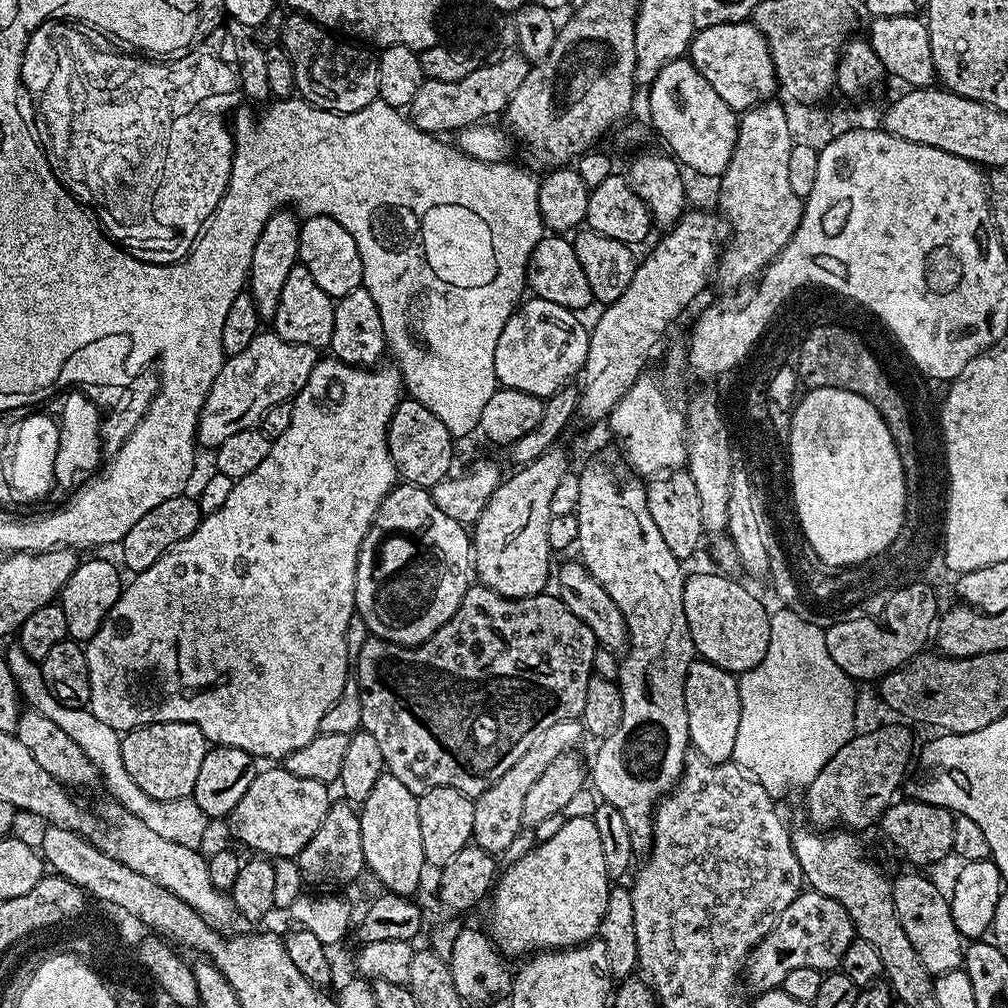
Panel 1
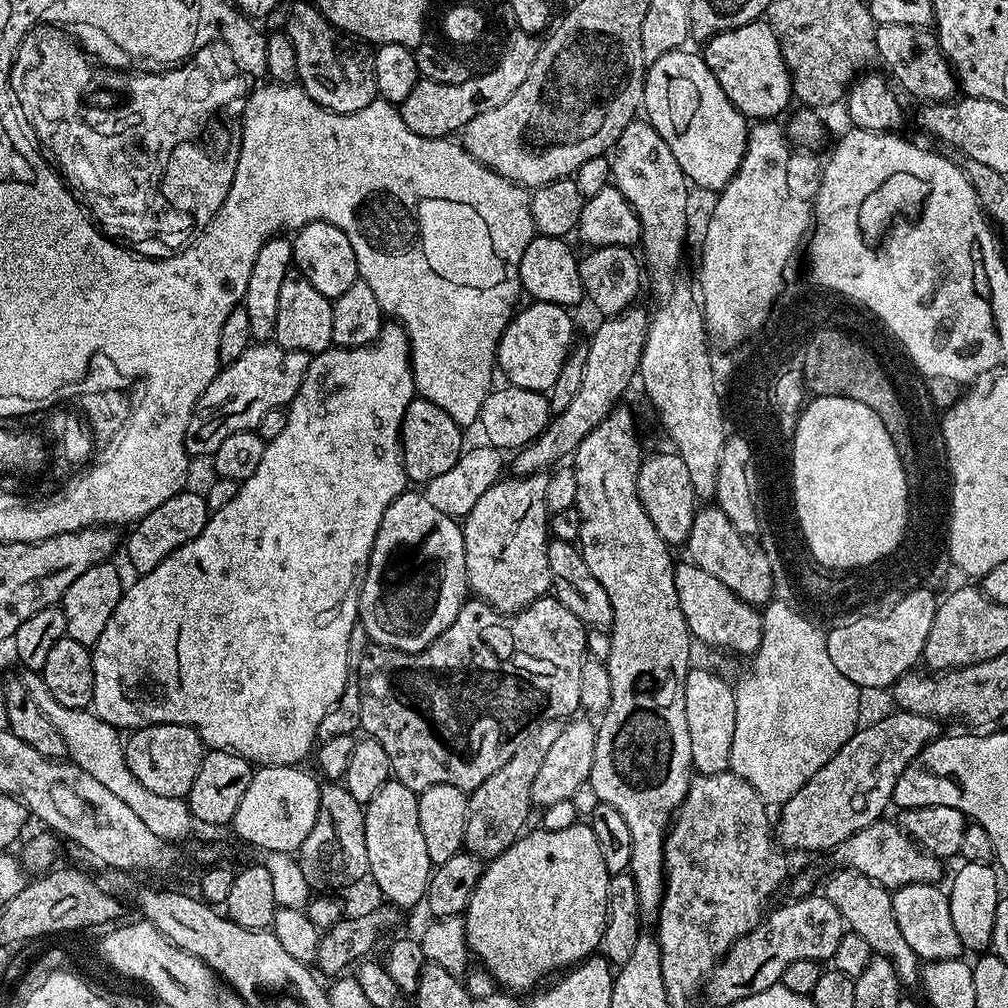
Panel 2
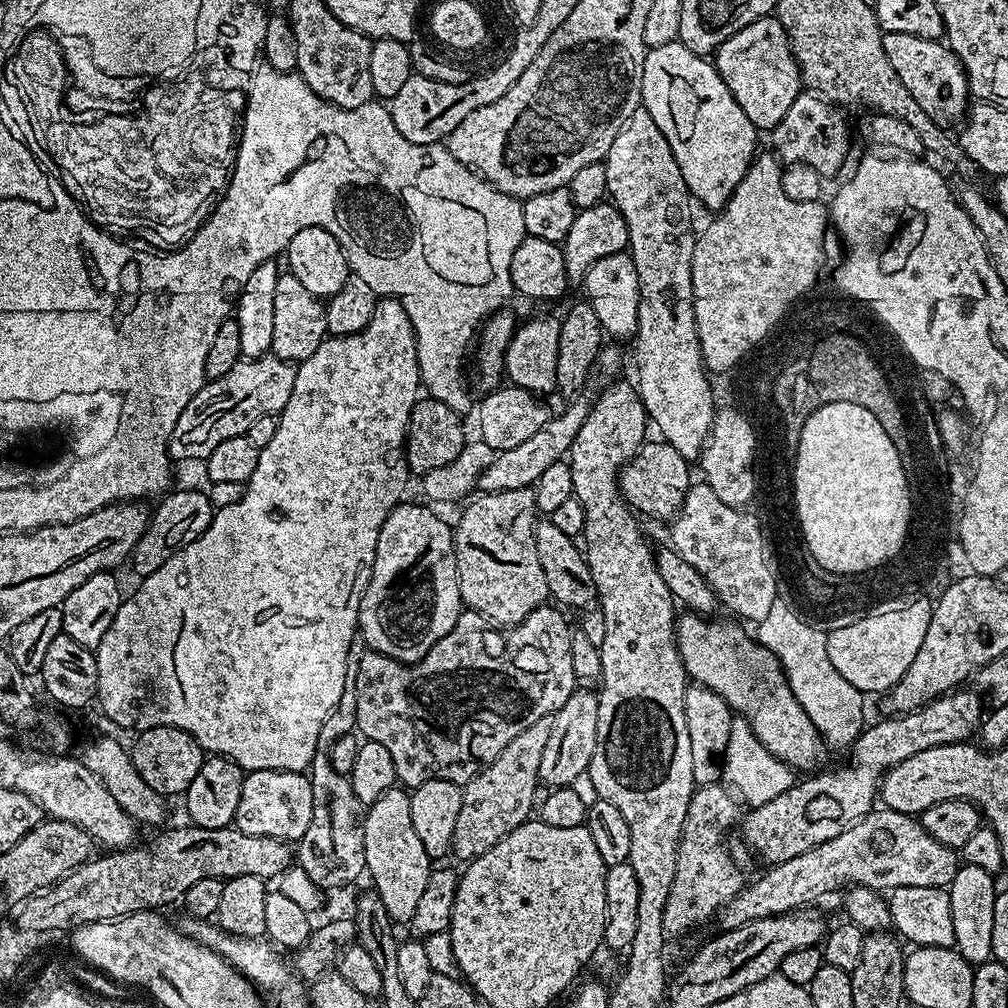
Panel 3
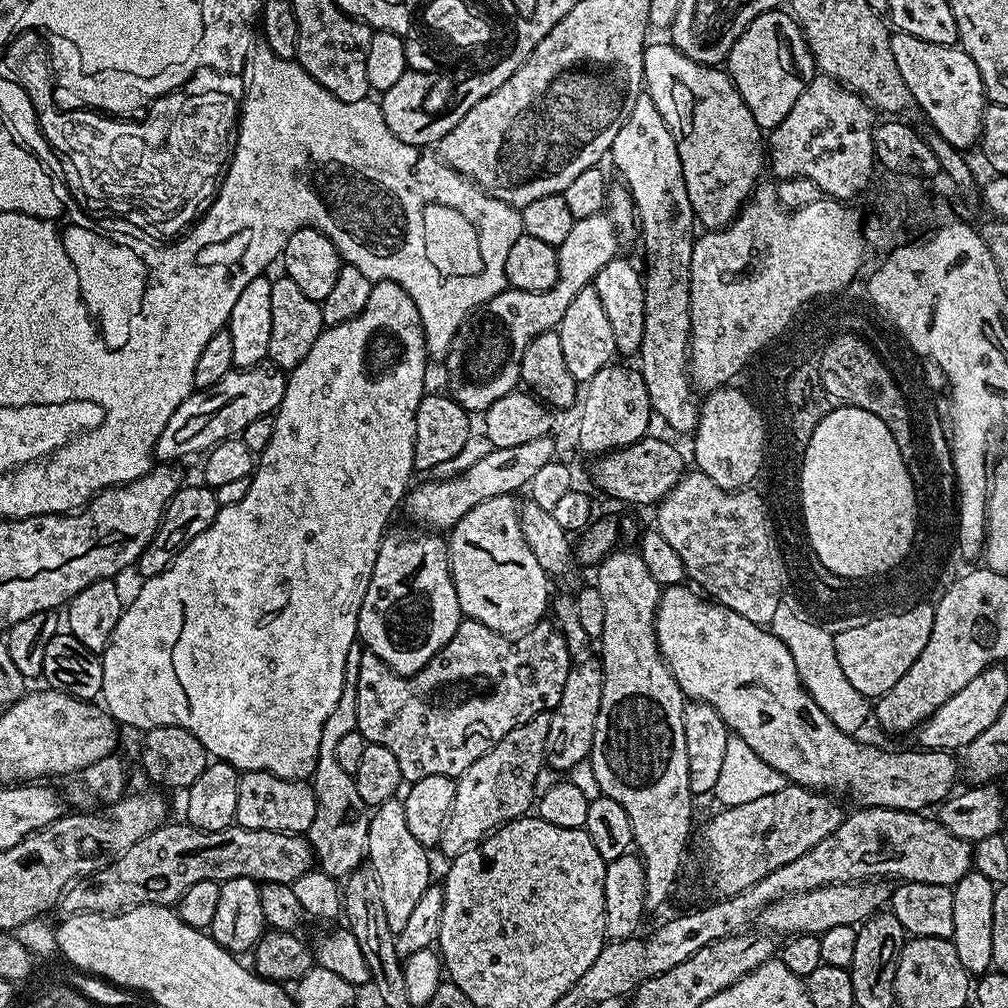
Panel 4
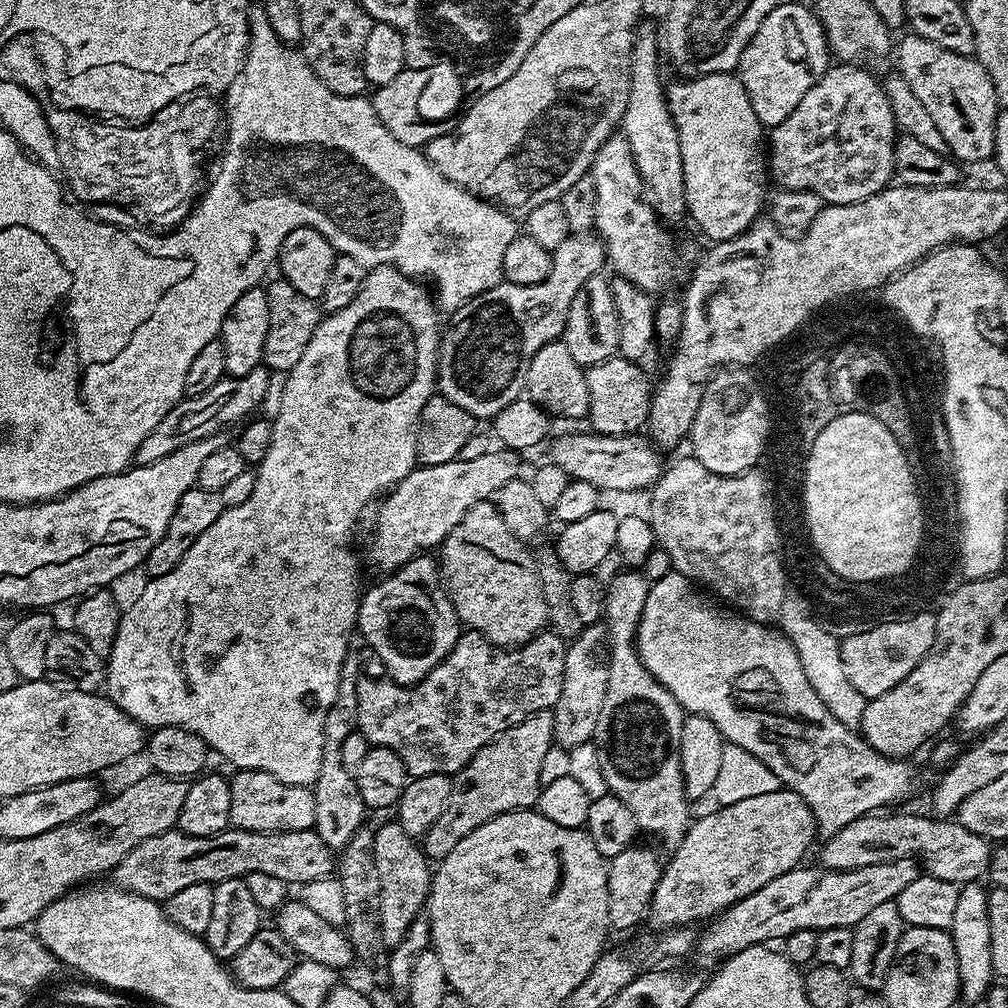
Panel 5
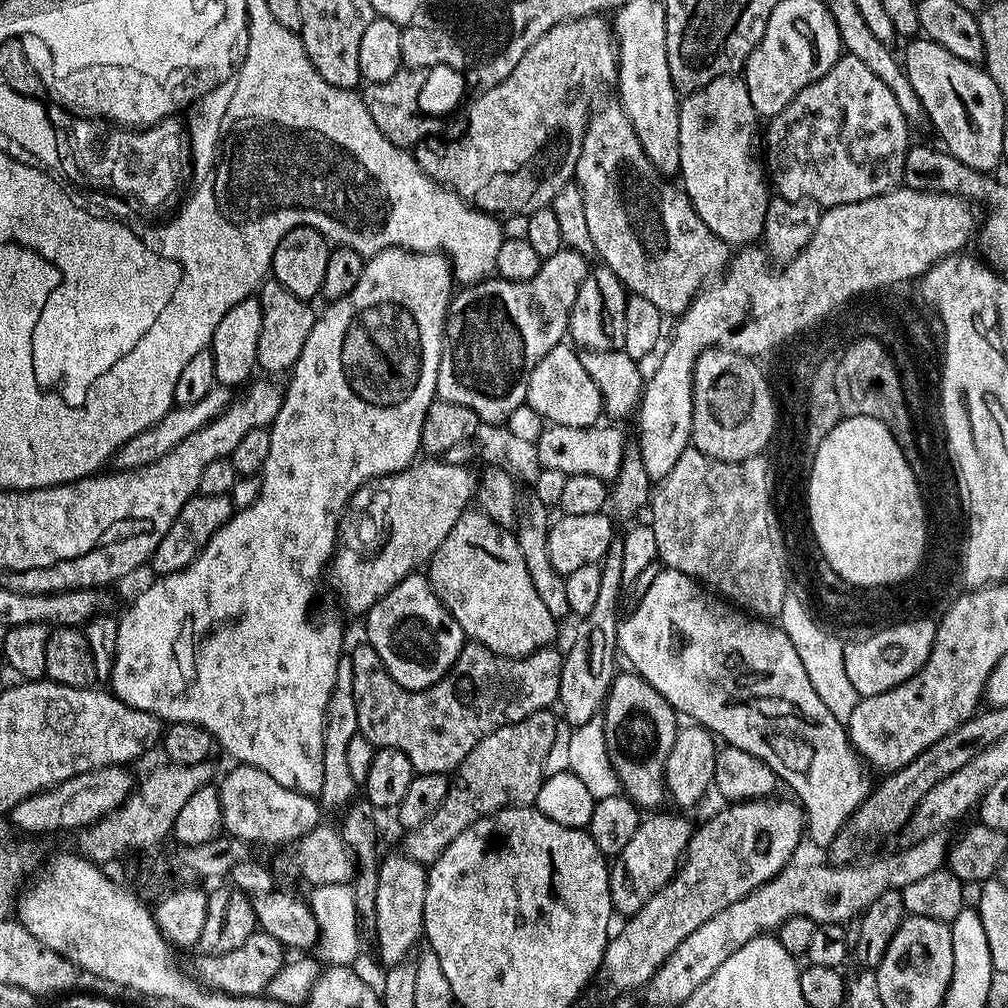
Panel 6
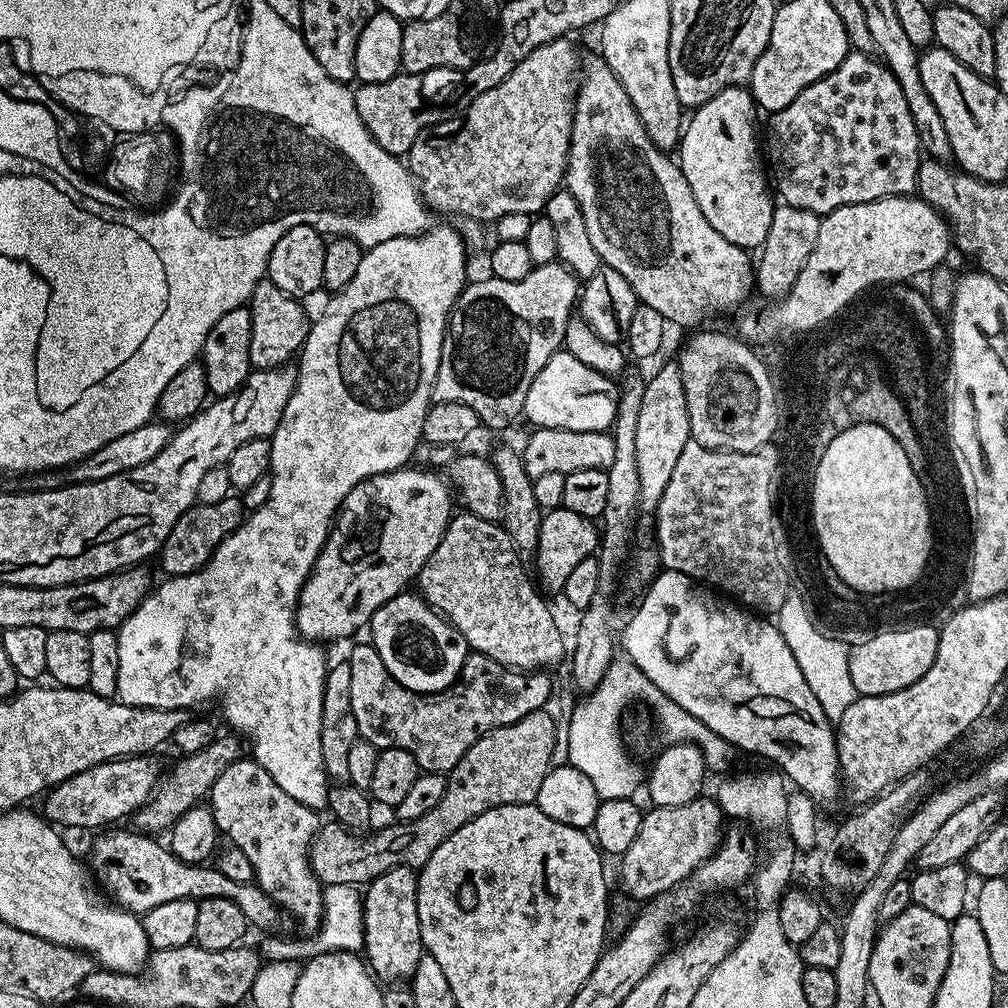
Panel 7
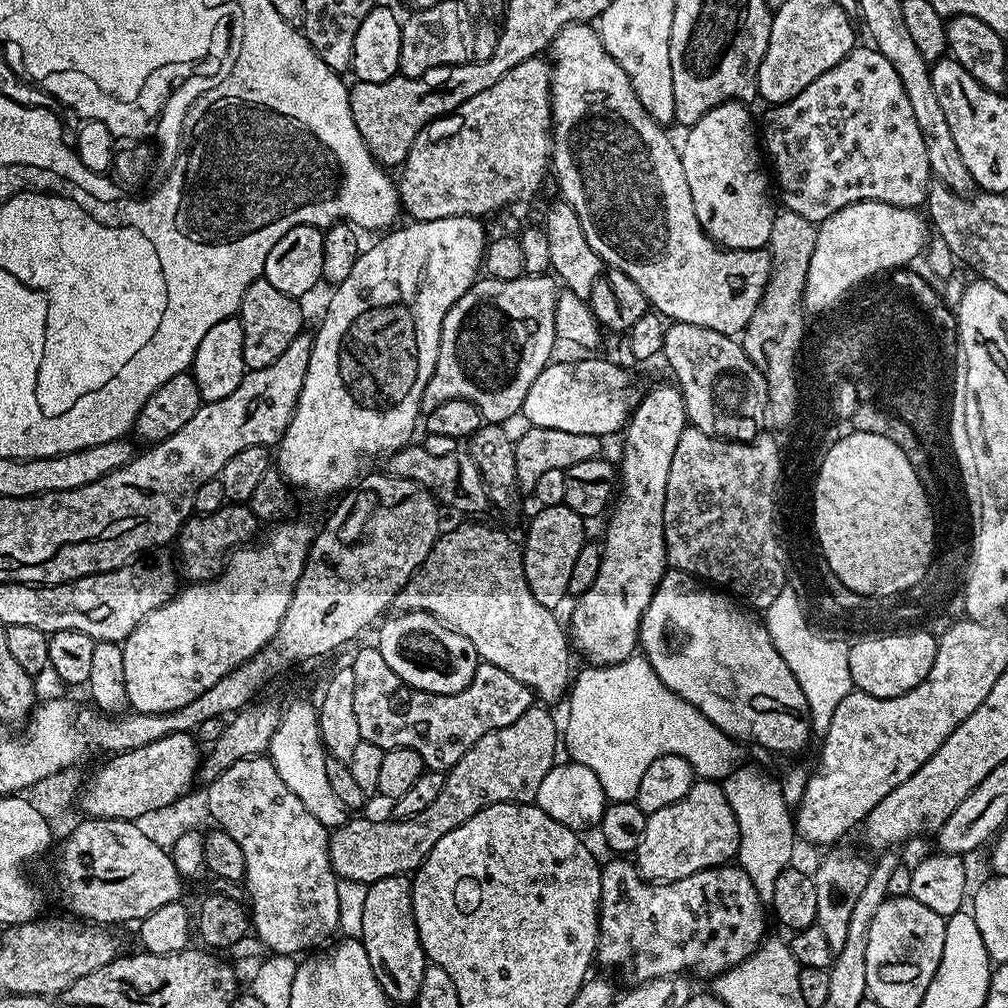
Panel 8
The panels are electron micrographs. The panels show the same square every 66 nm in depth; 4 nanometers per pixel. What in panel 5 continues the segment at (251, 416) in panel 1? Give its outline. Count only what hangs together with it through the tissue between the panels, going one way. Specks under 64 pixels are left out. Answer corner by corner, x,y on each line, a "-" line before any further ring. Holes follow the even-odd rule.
261,366
250,370
250,374
245,376
228,376
220,380
218,386
210,386
206,394
189,396
181,400
165,414
162,422
158,422
158,426
154,426
150,434
146,434
142,446
138,446
136,451
135,463
158,462
158,458
166,458
166,454
174,454
174,450
190,442
198,442
207,436
215,436
223,433
225,431
223,428
228,428
231,424
239,425
247,421
268,392
268,376
270,377
269,369

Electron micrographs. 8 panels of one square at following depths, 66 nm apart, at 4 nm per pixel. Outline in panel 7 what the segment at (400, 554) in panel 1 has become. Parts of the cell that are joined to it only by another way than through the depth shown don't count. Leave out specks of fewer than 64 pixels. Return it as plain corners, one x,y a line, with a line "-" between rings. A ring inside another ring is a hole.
402,591
377,610
372,615
371,632
370,642
378,650
386,670
410,690
445,692
465,671
470,655
466,638
436,609
428,607
423,596
415,591

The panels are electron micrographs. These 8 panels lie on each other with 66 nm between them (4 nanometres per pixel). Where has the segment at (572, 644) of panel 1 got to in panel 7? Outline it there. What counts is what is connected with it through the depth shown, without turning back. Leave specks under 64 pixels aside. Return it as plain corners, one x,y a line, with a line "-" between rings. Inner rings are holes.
371,642
354,645
352,653
346,656
346,662
350,666
350,706
354,709
354,719
358,722
360,739
381,750
410,750
421,770
445,774
451,772
462,754
466,754
466,750
470,750
470,746
474,746
474,742
478,742
478,738
482,738
490,730
518,722
518,718
526,718
526,714
531,712
541,711
551,694
553,681
547,671
522,672
518,668
507,668
504,664
494,662
494,658
484,656
481,652
472,652
466,665
468,684
457,682
445,692
415,692
392,677

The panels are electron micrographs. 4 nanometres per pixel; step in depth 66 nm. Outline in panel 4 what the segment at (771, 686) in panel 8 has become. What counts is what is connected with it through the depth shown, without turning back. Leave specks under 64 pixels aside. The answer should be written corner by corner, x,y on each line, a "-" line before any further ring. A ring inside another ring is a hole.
687,583
670,585
661,591
656,607
656,645
685,697
714,706
729,730
740,736
762,762
783,774
785,781
825,794
849,796
856,806
919,813
928,810
931,804
936,806
947,800
957,787
958,760
951,752
887,752
884,748
863,744
855,740
855,735
834,726
834,722
826,718
822,706
818,706
804,689
798,666
794,666
794,658
790,658
790,650
786,650
776,635
767,627
750,622
750,618
742,618
742,614
734,614
734,610
705,598

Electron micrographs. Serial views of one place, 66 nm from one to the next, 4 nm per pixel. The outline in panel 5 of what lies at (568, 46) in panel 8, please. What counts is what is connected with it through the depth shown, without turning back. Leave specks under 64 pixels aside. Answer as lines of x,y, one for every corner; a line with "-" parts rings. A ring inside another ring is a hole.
623,135
609,136
598,154
592,160
590,175
594,182
596,195
596,226
595,231
604,242
606,260
609,265
616,267
616,276
625,276
634,286
649,294
657,294
663,288
668,288
676,280
676,259
680,252
676,249
676,240
667,232
665,225
652,207
642,178
638,174
638,166
630,154
630,146
624,141

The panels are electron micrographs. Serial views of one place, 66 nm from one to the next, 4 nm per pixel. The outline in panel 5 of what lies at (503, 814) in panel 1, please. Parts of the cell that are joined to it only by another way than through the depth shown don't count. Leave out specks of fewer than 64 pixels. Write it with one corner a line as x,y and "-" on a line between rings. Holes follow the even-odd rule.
551,711
535,712
522,722
510,726
502,734
498,734
466,762
460,772
452,776
450,798
446,798
446,807
438,817
438,822
426,830
422,837
424,855
429,861
439,862
470,834
470,830
478,830
482,822
494,818
498,814
528,810
537,803
541,786
542,758
554,745
555,718

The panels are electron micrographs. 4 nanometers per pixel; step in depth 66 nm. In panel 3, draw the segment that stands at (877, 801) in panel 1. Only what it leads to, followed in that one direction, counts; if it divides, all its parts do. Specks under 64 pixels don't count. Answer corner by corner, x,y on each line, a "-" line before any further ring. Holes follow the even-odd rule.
956,690
931,700
917,712
892,714
887,717
889,720
869,723
850,745
848,761
841,768
832,768
829,772
817,771
793,784
786,794
778,794
778,798
770,798
770,802
749,809
742,818
745,840
771,866
796,858
814,846
837,837
854,821
873,811
880,794
880,784
888,769
898,766
898,762
906,762
906,758
914,758
914,754
922,754
922,750
963,744
971,741
972,735
977,735
986,716
985,701
979,691
964,691

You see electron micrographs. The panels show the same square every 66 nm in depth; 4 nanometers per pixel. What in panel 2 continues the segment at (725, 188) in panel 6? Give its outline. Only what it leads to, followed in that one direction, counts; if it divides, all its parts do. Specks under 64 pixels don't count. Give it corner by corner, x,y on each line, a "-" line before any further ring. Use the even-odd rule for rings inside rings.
683,47
662,54
656,61
647,65
644,74
643,115
649,124
662,134
666,146
674,150
674,158
678,158
678,166
682,166
684,177
693,185
705,188
711,194
719,193
734,178
748,145
749,121
726,98
726,90
718,86
718,78
706,66
703,55
686,52

